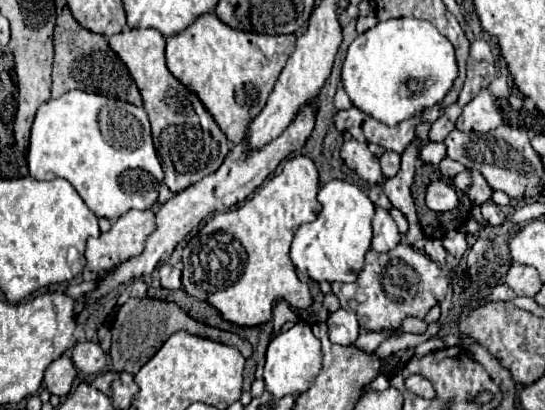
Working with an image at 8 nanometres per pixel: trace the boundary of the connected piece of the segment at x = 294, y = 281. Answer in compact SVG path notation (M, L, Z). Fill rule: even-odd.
M305 155L291 157L281 173L263 183L251 199L237 209L211 217L187 243L183 249L183 289L211 303L223 319L241 327L267 323L279 299L287 301L293 309L307 309L311 305L311 293L295 273L289 247L295 231L303 223L313 221L321 209L317 191L319 173L315 163Z

